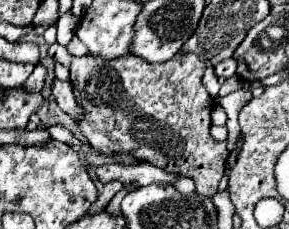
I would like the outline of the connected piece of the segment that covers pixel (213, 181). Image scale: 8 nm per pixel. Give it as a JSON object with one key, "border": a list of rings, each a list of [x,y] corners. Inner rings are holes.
{"border":[[[53,44],[49,48],[49,54],[57,62],[67,66],[71,72],[73,94],[87,112],[87,116],[79,122],[79,128],[93,148],[97,148],[101,154],[127,152],[167,172],[189,176],[195,180],[197,192],[201,196],[213,196],[219,190],[219,182],[223,178],[225,160],[229,156],[229,150],[227,150],[227,142],[217,142],[209,134],[211,108],[215,104],[201,82],[203,72],[205,72],[203,60],[199,60],[195,54],[181,54],[181,52],[163,64],[149,64],[147,60],[139,60],[139,56],[103,60],[99,56],[85,54],[77,58],[69,54],[69,50],[61,44]]]}

